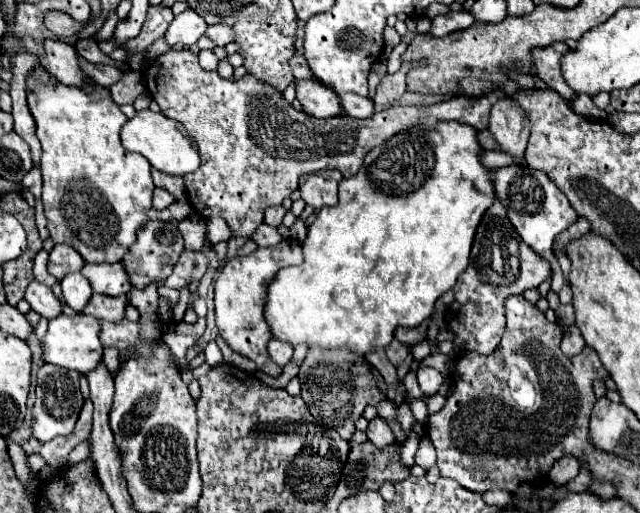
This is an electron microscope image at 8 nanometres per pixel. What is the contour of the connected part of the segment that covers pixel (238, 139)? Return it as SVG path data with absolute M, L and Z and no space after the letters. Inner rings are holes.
M189 49L159 55L141 73L161 113L183 123L199 147L201 167L183 177L192 207L201 218L223 217L235 237L249 237L263 223L265 209L281 205L297 189L299 175L339 169L343 177L353 177L369 149L413 123L433 127L439 121L461 121L483 131L493 101L507 97L503 91L493 91L479 99L451 97L429 107L395 105L369 119L345 115L323 121L293 109L281 91L253 75L223 79L217 71L201 69L197 55Z

